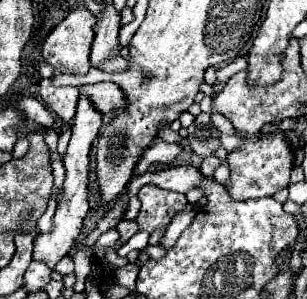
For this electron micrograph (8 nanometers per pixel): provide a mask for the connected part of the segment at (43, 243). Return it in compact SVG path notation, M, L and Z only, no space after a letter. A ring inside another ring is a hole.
M81 96L79 106L77 106L77 114L73 118L73 136L71 142L67 146L67 152L63 156L63 166L65 166L65 182L63 182L63 196L57 204L57 212L53 216L53 228L51 232L41 232L35 238L33 244L33 260L47 264L49 268L55 268L55 264L71 250L71 246L75 244L77 236L81 234L83 228L83 218L89 212L89 204L87 204L87 174L89 174L89 150L93 140L99 136L99 128L101 128L101 120L103 116L99 116L99 112L95 112L95 108L91 108L91 102Z

